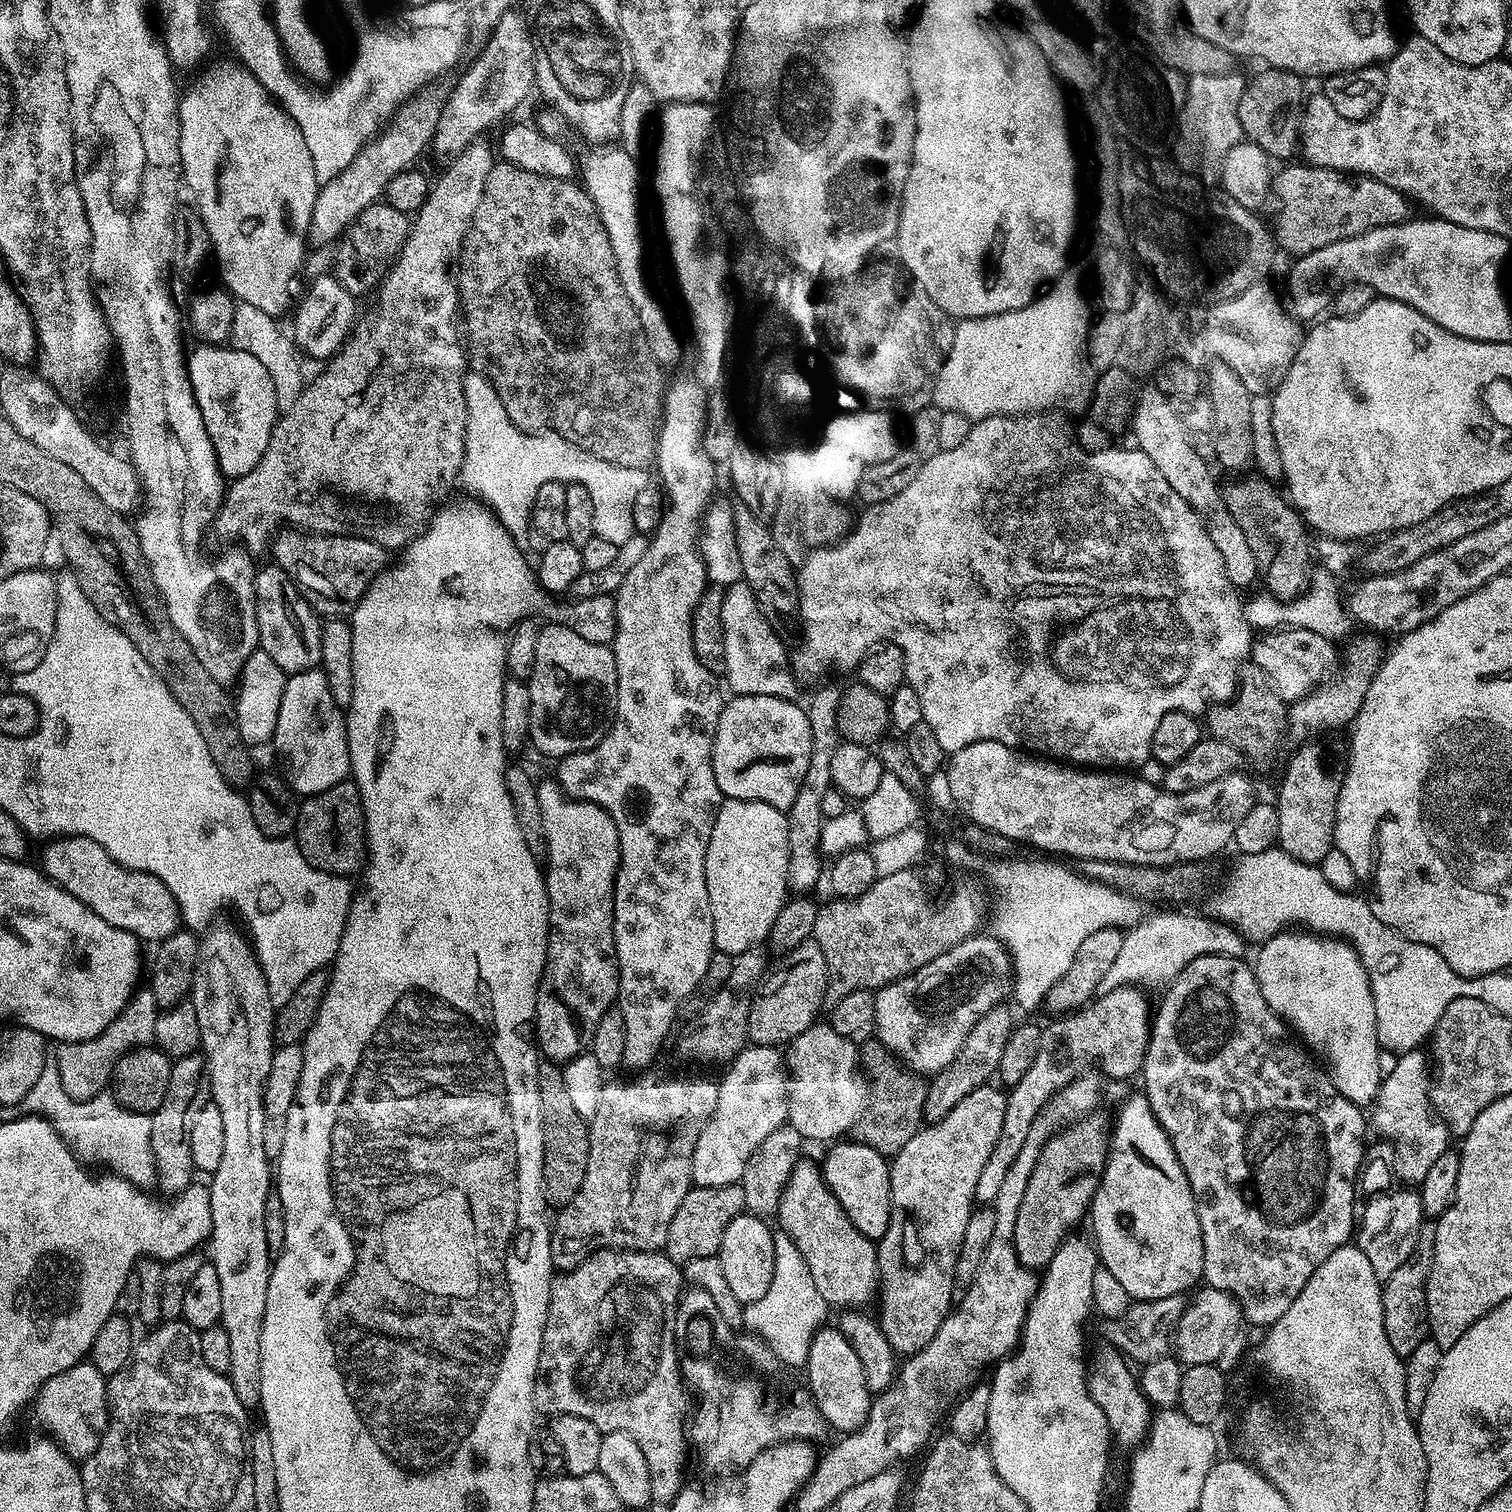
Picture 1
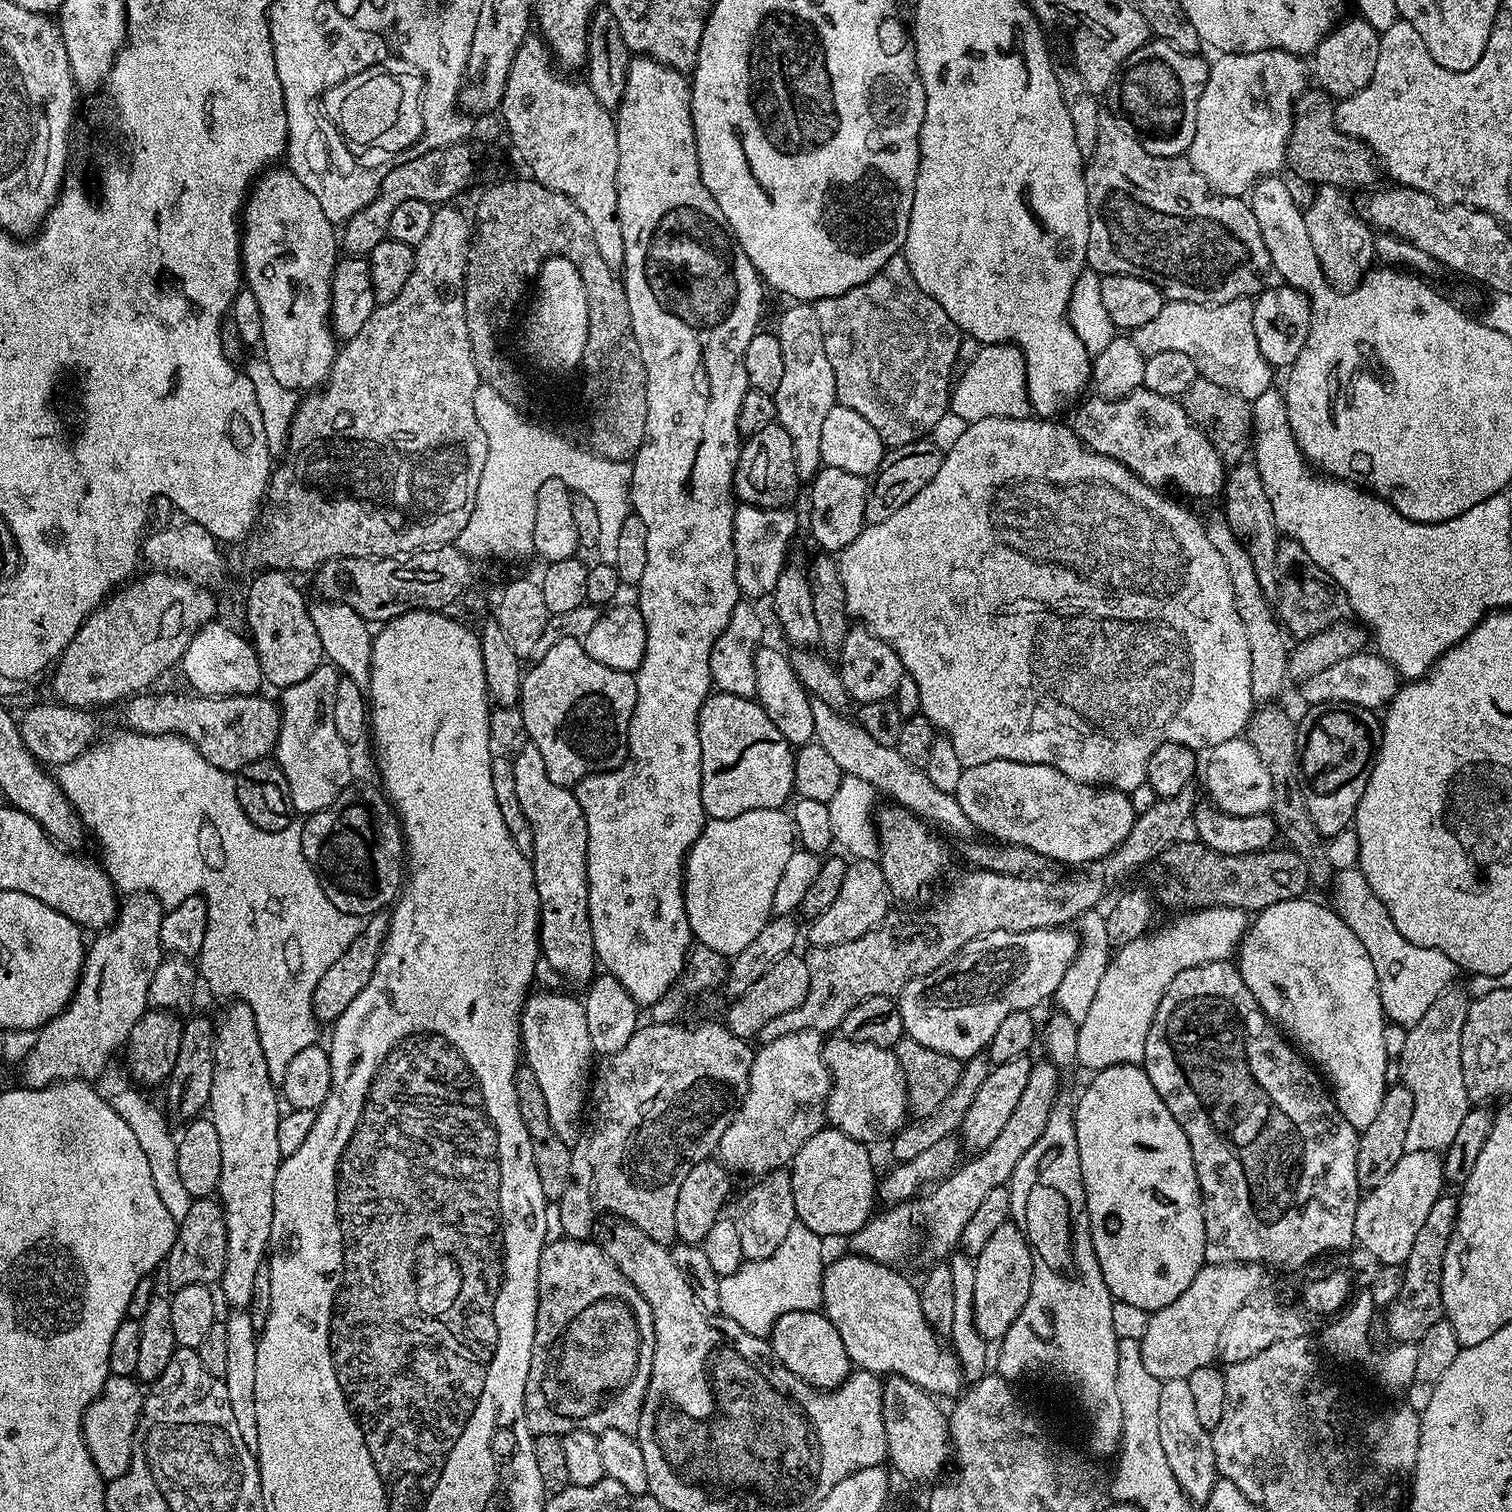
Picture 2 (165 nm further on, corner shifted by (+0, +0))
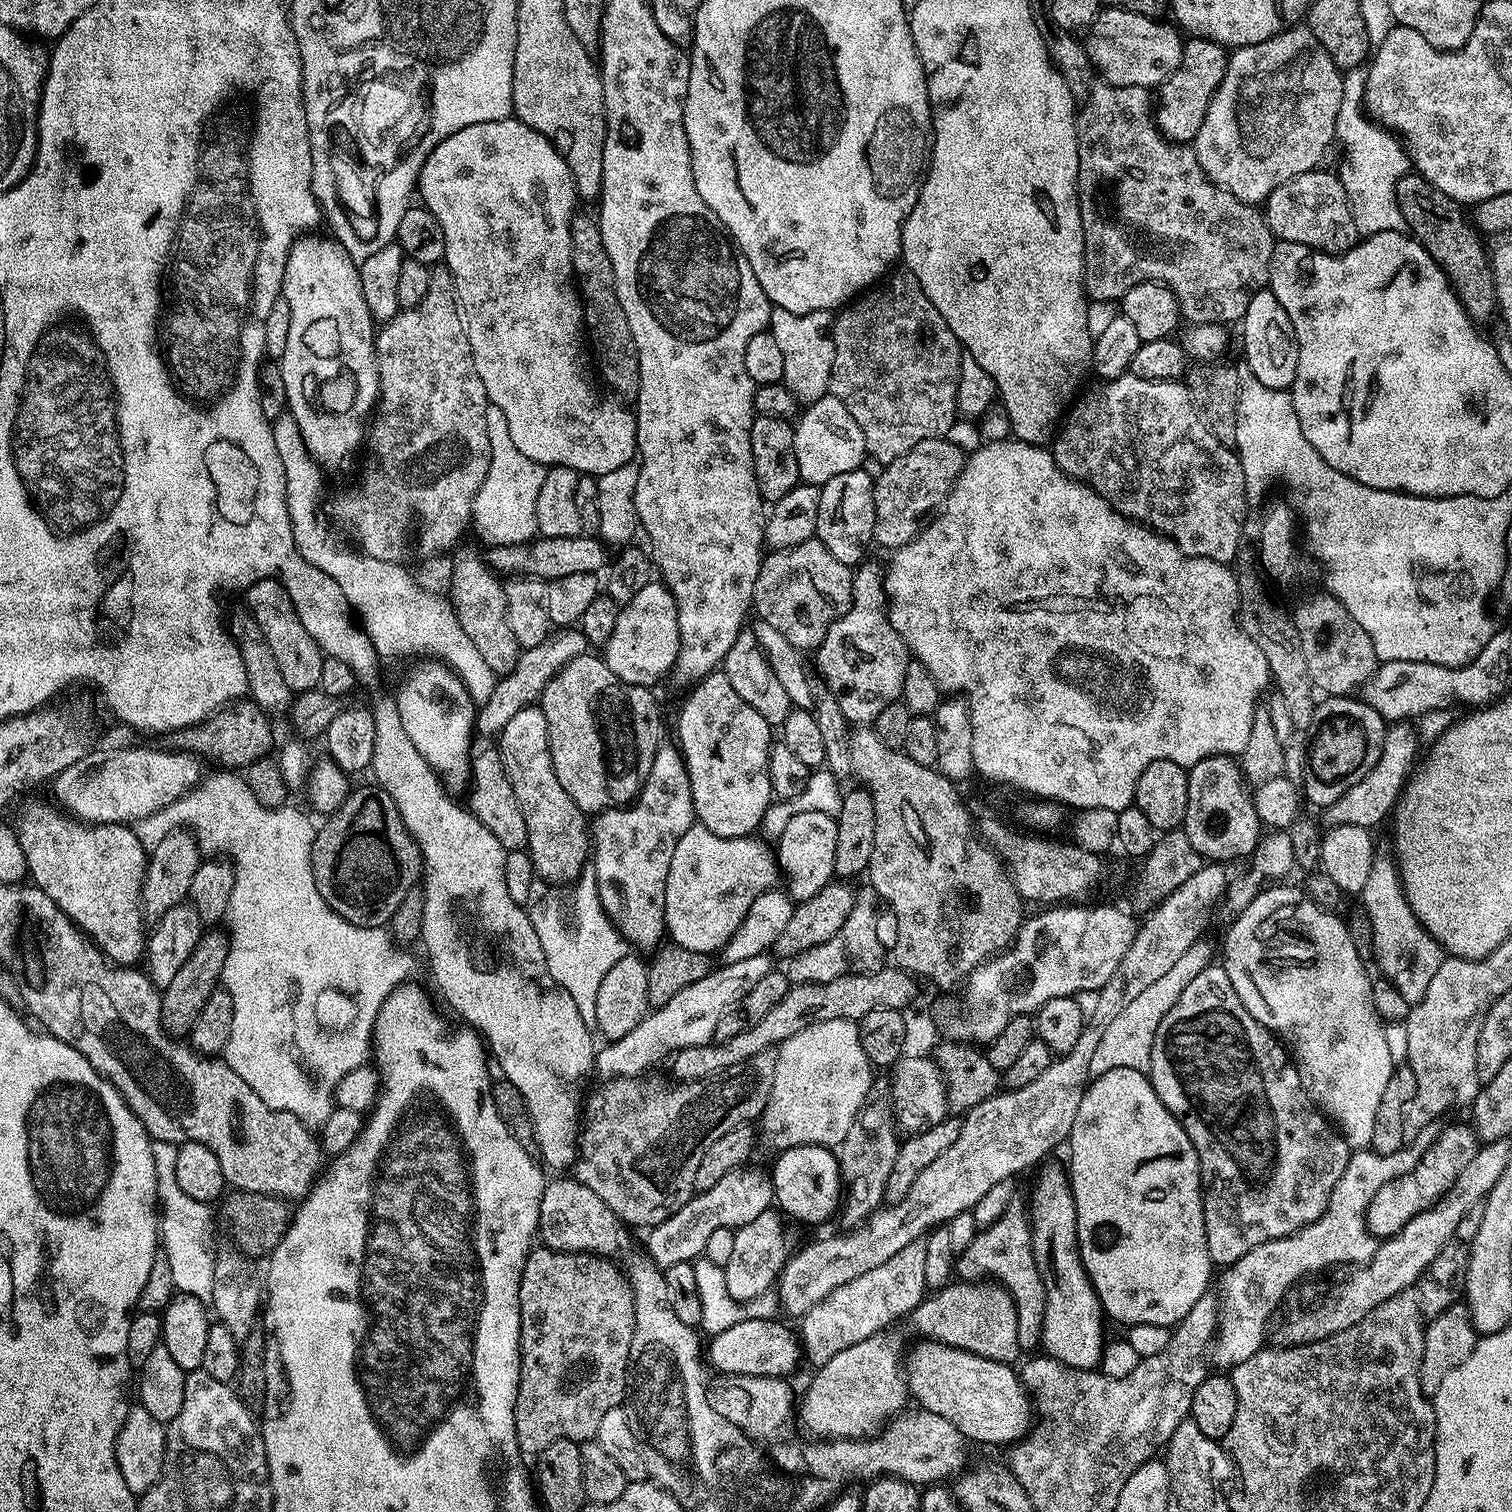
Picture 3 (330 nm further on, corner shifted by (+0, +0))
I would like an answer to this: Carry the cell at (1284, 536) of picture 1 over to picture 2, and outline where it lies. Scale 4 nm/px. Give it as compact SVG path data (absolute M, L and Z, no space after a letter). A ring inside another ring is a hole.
M1281 539L1276 554L1278 564L1278 620L1286 629L1289 637L1297 641L1310 638L1319 631L1324 631L1333 624L1347 621L1350 616L1348 600L1344 593L1332 583L1324 571L1298 546L1298 542ZM1288 627L1288 628L1287 628Z

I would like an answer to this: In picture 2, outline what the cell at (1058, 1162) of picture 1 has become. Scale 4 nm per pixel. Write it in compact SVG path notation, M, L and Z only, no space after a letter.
M1009 1222L986 1241L986 1246L974 1257L974 1322L978 1334L989 1342L998 1342L1014 1326L1014 1318L1022 1314L1026 1298L1030 1298L1032 1281L1032 1249L1023 1230Z

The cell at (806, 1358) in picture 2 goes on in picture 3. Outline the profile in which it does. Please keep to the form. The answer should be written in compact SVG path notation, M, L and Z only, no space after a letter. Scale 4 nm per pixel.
M745 1318L707 1341L706 1360L717 1373L725 1376L782 1378L802 1360L802 1345L799 1335L793 1329L791 1332L786 1325L779 1324L776 1318Z

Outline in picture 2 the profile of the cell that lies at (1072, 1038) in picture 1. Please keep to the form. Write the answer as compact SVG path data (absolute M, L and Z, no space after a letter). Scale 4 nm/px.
M1051 1062L1033 1063L1030 1079L1026 1082L1026 1090L1014 1106L1014 1114L1010 1114L1010 1122L990 1142L984 1152L975 1153L964 1165L953 1171L952 1175L939 1181L931 1189L929 1196L921 1195L919 1199L905 1200L887 1209L885 1216L873 1215L872 1219L858 1232L852 1233L851 1251L863 1254L869 1260L877 1260L879 1264L904 1266L908 1259L920 1248L920 1224L924 1227L924 1252L932 1258L948 1258L960 1248L962 1229L966 1222L978 1210L978 1205L989 1196L995 1188L1007 1184L1014 1174L1014 1166L1022 1159L1022 1154L1038 1142L1042 1130L1046 1130L1046 1118L1050 1118L1052 1104L1058 1095L1056 1088L1057 1065Z

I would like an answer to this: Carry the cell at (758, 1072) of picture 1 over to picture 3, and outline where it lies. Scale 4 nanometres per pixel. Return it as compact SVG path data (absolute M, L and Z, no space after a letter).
M842 1018L814 1022L806 1026L806 1030L798 1030L798 1034L786 1038L775 1049L775 1053L774 1086L764 1112L758 1118L759 1143L776 1148L777 1153L807 1144L839 1146L846 1134L850 1134L850 1126L854 1126L854 1118L864 1109L870 1096L868 1091L872 1088L874 1065L866 1058L866 1050L862 1050L859 1023Z

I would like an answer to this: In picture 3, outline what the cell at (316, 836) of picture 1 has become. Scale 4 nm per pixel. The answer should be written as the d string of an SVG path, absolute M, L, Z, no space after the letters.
M379 786L372 788L356 788L341 801L335 812L327 817L324 825L316 828L316 836L312 840L312 873L318 886L318 894L348 924L365 930L380 930L391 921L402 898L410 889L417 887L422 876L420 862L420 846L406 830L390 794L386 794Z

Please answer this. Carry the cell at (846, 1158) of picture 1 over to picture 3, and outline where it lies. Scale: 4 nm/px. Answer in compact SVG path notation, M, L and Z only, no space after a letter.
M822 1144L794 1146L775 1158L777 1160L770 1165L773 1194L779 1211L785 1217L793 1216L806 1224L820 1224L837 1215L842 1204L842 1181L840 1162L831 1147Z

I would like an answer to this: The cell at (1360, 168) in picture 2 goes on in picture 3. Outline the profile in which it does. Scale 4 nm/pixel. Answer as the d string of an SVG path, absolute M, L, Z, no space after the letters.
M1409 174L1400 179L1396 187L1396 201L1402 210L1402 218L1406 218L1408 223L1407 231L1444 269L1453 292L1468 311L1468 317L1474 322L1495 317L1498 305L1490 256L1480 245L1477 229L1470 223L1469 217L1468 220L1464 217L1465 209L1419 174Z

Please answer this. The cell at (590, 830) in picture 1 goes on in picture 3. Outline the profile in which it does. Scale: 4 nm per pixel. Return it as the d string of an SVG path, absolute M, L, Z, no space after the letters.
M538 706L519 710L498 735L498 742L510 786L514 786L514 798L518 798L522 818L526 818L526 856L532 862L532 869L541 881L544 879L552 884L571 885L585 871L590 858L590 824L574 798L562 790L558 774L554 774L546 714L542 714Z

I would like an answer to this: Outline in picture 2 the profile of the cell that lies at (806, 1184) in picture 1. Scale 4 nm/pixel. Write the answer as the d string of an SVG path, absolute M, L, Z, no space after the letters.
M863 1254L847 1255L825 1267L822 1311L842 1334L853 1365L866 1372L901 1376L937 1398L959 1397L966 1384L964 1372L956 1353L940 1345L941 1337L926 1322L919 1287L895 1267L869 1260Z

